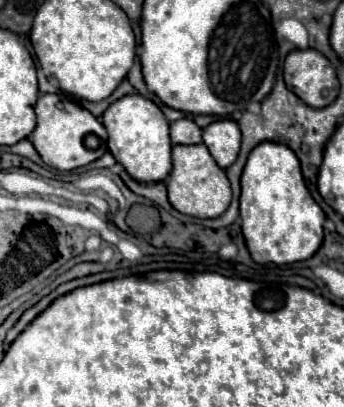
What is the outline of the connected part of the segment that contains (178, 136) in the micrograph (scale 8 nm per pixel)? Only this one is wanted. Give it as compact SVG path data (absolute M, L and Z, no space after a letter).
M181 118L171 122L171 142L173 144L201 144L201 128L191 118Z

